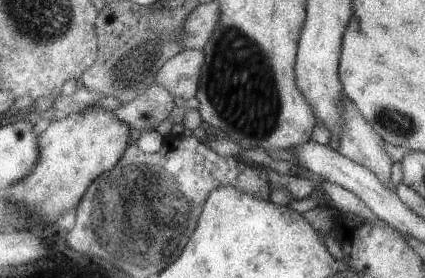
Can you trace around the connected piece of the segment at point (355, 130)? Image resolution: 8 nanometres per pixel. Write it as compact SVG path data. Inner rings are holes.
M343 94L343 129L340 137L339 150L346 158L368 167L381 183L392 192L397 192L397 187L392 183L392 158L383 149L384 140L375 132L371 124L359 113L357 106Z

